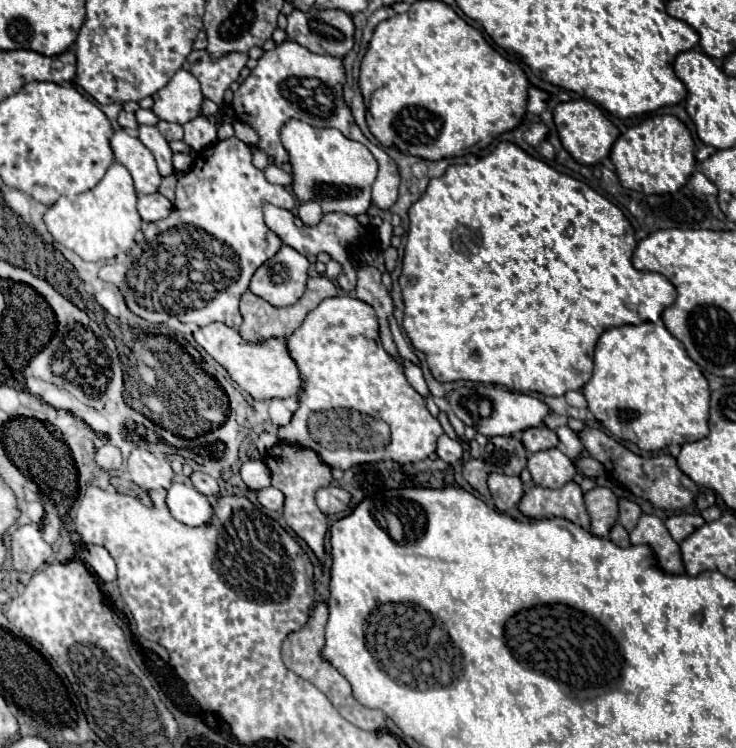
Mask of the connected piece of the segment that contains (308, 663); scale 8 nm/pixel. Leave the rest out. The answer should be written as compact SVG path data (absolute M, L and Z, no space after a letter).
M319 601L313 609L313 615L309 617L309 621L305 623L305 627L301 627L299 631L291 633L285 641L283 641L283 649L281 649L281 655L283 655L283 663L293 671L297 673L299 677L311 681L319 691L323 691L329 701L337 707L337 711L347 719L351 721L353 725L365 729L365 731L379 731L385 727L385 713L379 711L379 709L367 709L363 707L357 699L353 699L353 691L351 691L351 685L349 681L329 663L321 657L321 647L325 645L325 639L323 639L323 625L327 623L327 603L325 601Z

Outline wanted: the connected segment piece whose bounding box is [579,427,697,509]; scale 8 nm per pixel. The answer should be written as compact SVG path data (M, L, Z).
M585 427L579 433L579 439L581 439L585 451L593 459L601 461L605 465L605 469L621 485L625 485L635 497L641 497L641 499L649 501L653 507L659 507L659 509L685 509L687 505L693 503L693 499L697 495L697 485L677 467L677 461L671 455L641 457L641 455L629 451L627 447L623 447L619 441L605 435L603 431L589 429L589 427Z

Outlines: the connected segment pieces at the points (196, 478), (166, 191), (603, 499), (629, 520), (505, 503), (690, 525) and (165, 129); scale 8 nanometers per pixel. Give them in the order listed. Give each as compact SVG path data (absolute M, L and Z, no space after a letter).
M195 471L195 473L191 475L191 483L193 483L193 487L195 487L199 493L203 493L203 495L207 495L207 497L217 497L217 495L219 495L219 485L217 485L217 481L215 481L213 477L201 473L201 471Z
M167 175L161 179L161 187L159 187L159 193L165 195L169 201L175 199L175 183L177 183L177 177L175 175Z
M595 487L585 493L585 507L591 517L591 533L607 537L617 521L617 497L607 487Z
M619 499L619 523L627 531L631 531L637 525L637 521L639 521L641 515L642 511L637 503L633 503L629 499Z
M491 473L487 479L489 491L493 495L495 507L503 513L511 513L519 499L523 497L523 483L519 477L509 477L509 475L499 475L499 473Z
M679 513L679 515L671 515L665 525L671 533L671 537L681 543L685 537L689 537L695 529L699 529L703 525L703 517L701 515L689 515L689 513Z
M159 121L157 129L163 133L167 141L177 141L183 139L183 127L179 123L169 123L169 121Z

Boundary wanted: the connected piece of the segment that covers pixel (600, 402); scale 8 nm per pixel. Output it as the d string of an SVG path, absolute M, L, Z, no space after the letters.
M657 323L621 325L607 329L597 341L597 367L583 395L595 419L615 437L643 451L683 445L709 435L709 385L699 365L687 355L667 327Z

